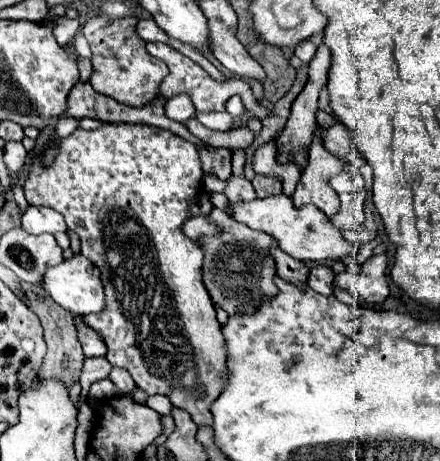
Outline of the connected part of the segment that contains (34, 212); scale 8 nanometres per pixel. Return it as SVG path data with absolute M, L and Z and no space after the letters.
M28 207L26 213L22 215L22 227L32 235L40 233L54 235L58 231L66 231L64 217L50 207Z

